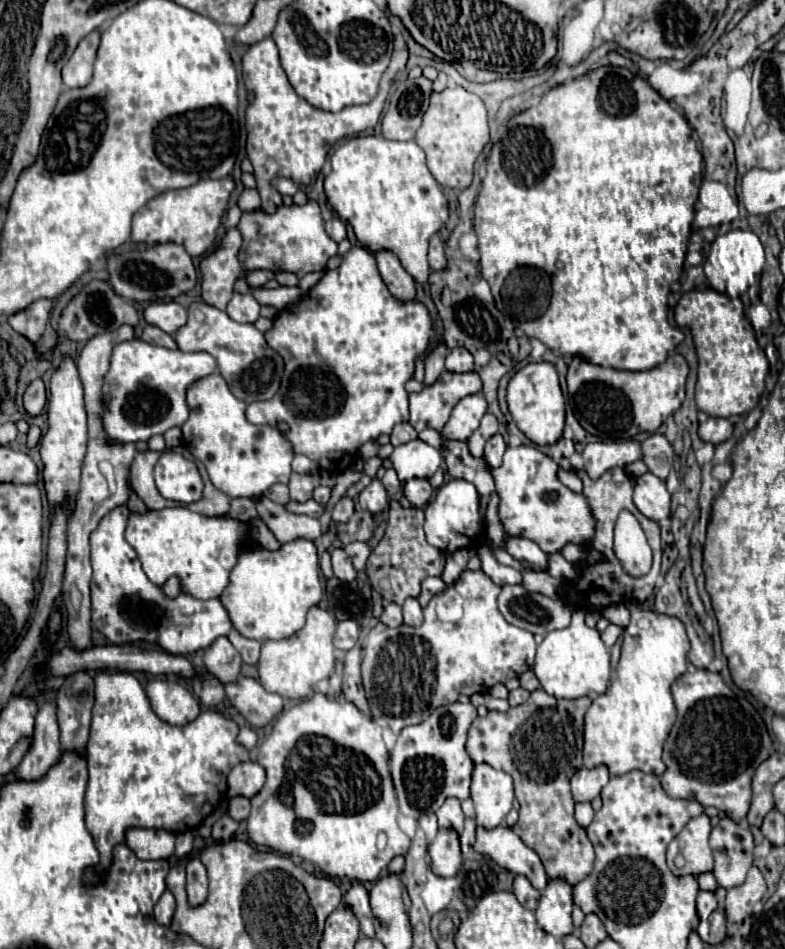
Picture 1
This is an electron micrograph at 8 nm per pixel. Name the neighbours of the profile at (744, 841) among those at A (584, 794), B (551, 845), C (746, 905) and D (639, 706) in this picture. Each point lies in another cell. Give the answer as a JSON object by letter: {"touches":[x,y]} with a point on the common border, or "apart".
{"A":"apart","B":"apart","C":{"touches":[742,882]},"D":"apart"}

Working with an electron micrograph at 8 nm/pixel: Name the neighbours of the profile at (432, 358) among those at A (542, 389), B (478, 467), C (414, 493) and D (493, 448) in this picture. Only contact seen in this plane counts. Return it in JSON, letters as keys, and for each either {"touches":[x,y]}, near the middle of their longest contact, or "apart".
{"A":"apart","B":"apart","C":"apart","D":"apart"}

